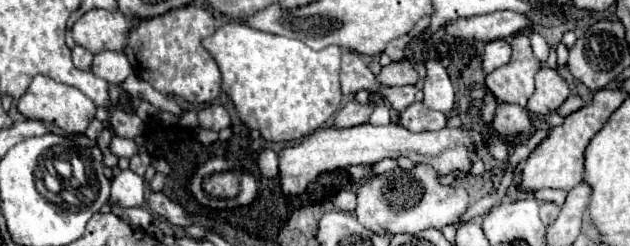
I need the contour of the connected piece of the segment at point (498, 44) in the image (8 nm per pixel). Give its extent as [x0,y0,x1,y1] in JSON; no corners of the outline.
[482,39,512,75]

